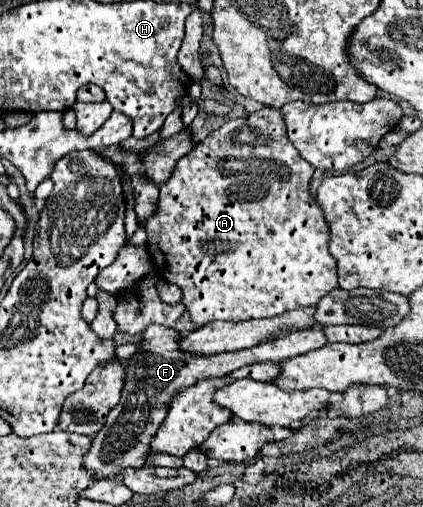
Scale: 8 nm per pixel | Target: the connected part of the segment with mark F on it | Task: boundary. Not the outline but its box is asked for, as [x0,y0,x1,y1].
[85,326,325,478]

